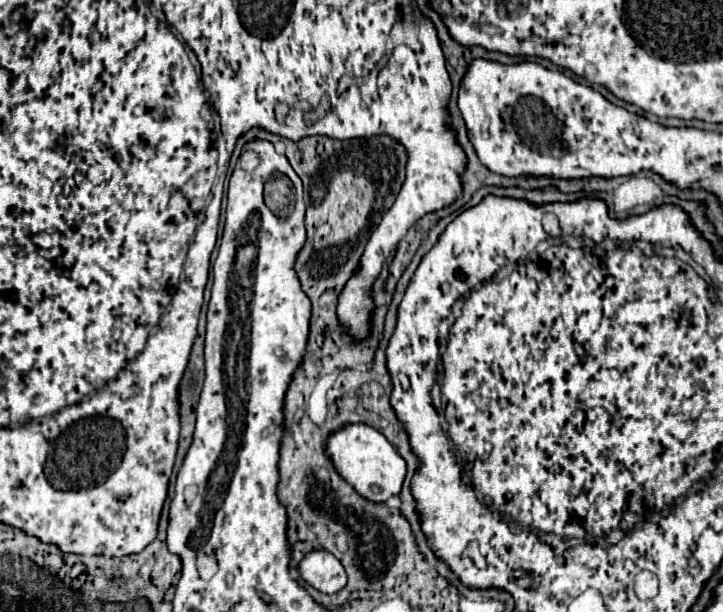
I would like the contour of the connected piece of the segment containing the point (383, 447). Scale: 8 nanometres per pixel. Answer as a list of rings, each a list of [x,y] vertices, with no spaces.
[[[345,424],[337,432],[329,434],[325,440],[325,454],[329,456],[341,478],[351,484],[359,496],[373,502],[385,502],[387,498],[399,494],[407,466],[389,440],[367,424]]]

